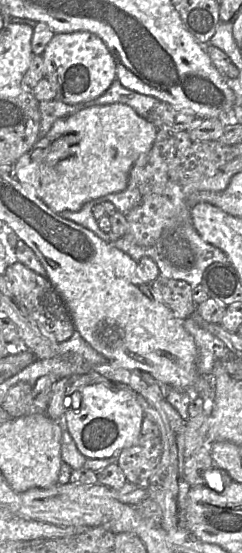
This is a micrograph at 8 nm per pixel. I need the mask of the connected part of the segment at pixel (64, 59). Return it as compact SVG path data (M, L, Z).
M89 31L56 33L43 55L45 77L56 90L56 98L66 104L78 104L102 95L117 77L116 58L104 41Z

